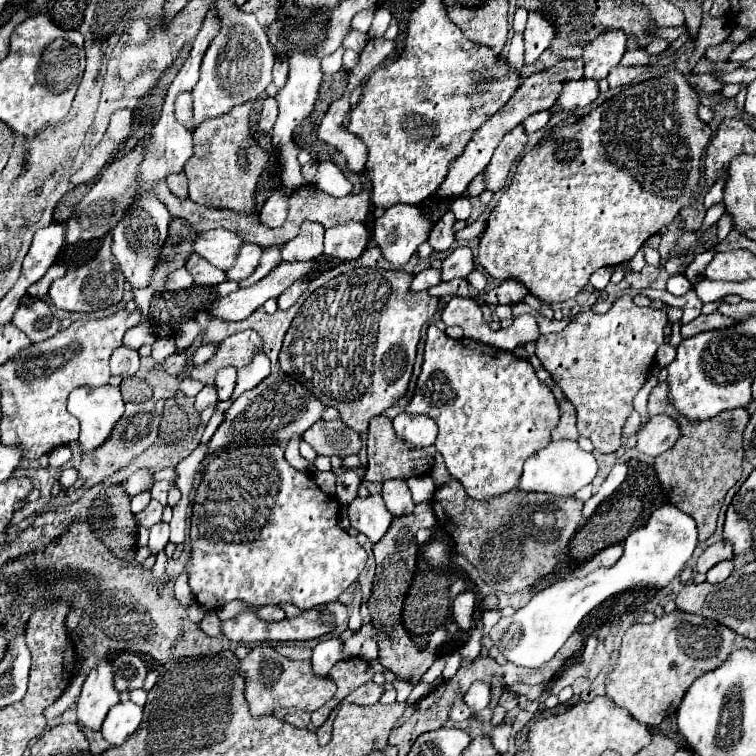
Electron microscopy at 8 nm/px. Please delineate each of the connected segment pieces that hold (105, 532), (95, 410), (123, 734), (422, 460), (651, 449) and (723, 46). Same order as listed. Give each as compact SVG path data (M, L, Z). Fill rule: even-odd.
M110 486L96 498L88 512L88 524L100 542L116 554L116 558L134 560L136 548L136 522L130 512L130 498L122 486Z
M76 388L68 398L68 412L80 420L78 446L92 452L110 438L114 424L124 414L124 400L118 388Z
M120 702L116 708L112 708L102 724L102 736L110 746L122 746L134 730L142 722L142 706L134 702Z
M374 416L368 428L368 470L364 480L368 482L384 482L390 478L414 478L424 476L434 468L434 458L424 450L414 450L404 440L396 438L396 432L392 428L392 420L388 416Z
M658 414L652 416L650 422L640 430L636 448L644 454L658 456L670 450L678 438L680 438L680 426L670 416Z
M725 40L718 45L706 48L706 52L704 52L704 58L714 63L728 62L729 55L734 51L735 48L736 46Z

